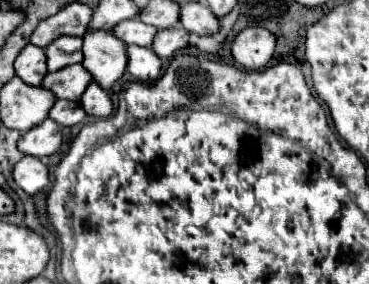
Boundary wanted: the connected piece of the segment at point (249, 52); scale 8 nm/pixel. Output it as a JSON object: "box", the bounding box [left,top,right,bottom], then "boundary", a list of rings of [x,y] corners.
{"box":[230,26,276,70],"boundary":[[[250,26],[236,34],[230,50],[234,60],[246,70],[260,70],[272,58],[274,46],[276,46],[276,38],[272,32],[260,26]]]}

